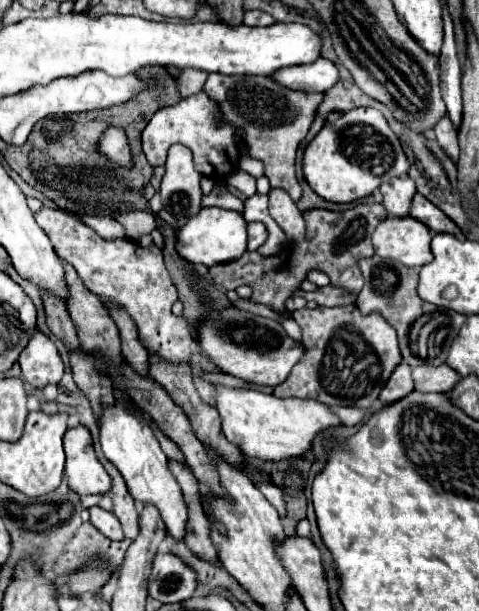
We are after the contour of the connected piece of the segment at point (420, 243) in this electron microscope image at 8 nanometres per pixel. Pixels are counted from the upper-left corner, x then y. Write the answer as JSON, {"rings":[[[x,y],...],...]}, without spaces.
{"rings":[[[388,217],[376,227],[372,245],[382,259],[400,261],[406,267],[422,267],[434,259],[430,239],[430,231],[420,221],[412,217]]]}

